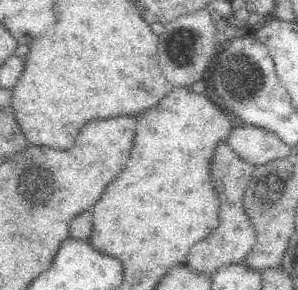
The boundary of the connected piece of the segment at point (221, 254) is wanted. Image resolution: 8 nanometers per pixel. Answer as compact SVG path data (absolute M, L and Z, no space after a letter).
M228 143L218 146L217 153L214 154L212 174L222 201L220 222L218 228L215 228L190 250L185 261L188 266L214 274L226 264L244 261L248 251L254 248L256 240L258 240L258 229L246 207L246 190L254 178L254 172L258 170L258 166L257 162L250 161L234 151Z

